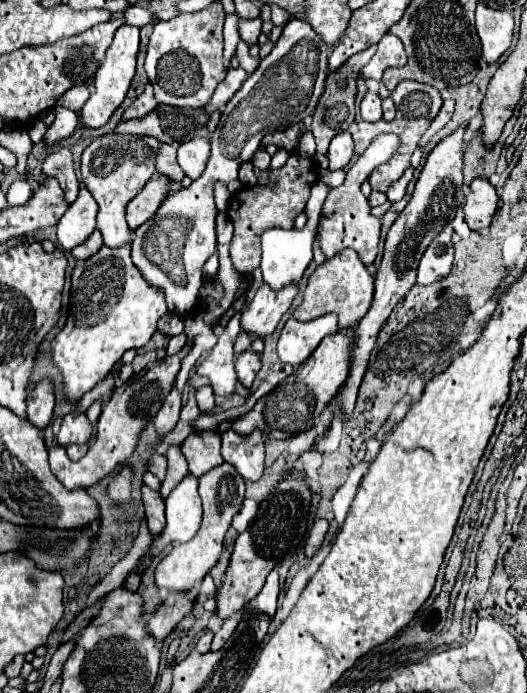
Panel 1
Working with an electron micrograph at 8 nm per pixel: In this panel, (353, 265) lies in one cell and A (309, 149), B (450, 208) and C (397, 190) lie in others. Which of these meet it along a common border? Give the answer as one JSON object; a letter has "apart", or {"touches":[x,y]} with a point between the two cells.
{"A":"apart","B":{"touches":[370,304]},"C":"apart"}

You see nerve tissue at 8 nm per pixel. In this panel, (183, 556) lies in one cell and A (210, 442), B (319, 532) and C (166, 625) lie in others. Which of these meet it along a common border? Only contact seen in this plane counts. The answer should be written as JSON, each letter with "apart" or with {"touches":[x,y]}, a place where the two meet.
{"A":{"touches":[210,469]},"B":"apart","C":{"touches":[177,590]}}

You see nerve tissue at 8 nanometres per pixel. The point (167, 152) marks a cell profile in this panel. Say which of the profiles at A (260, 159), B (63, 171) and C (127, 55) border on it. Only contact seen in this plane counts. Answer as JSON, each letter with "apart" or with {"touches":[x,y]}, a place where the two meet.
{"A":"apart","B":"apart","C":"apart"}

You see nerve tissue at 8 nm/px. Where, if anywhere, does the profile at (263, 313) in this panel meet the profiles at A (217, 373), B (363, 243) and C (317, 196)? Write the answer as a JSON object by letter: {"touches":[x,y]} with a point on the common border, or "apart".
{"A":{"touches":[239,322]},"B":"apart","C":{"touches":[279,289]}}

